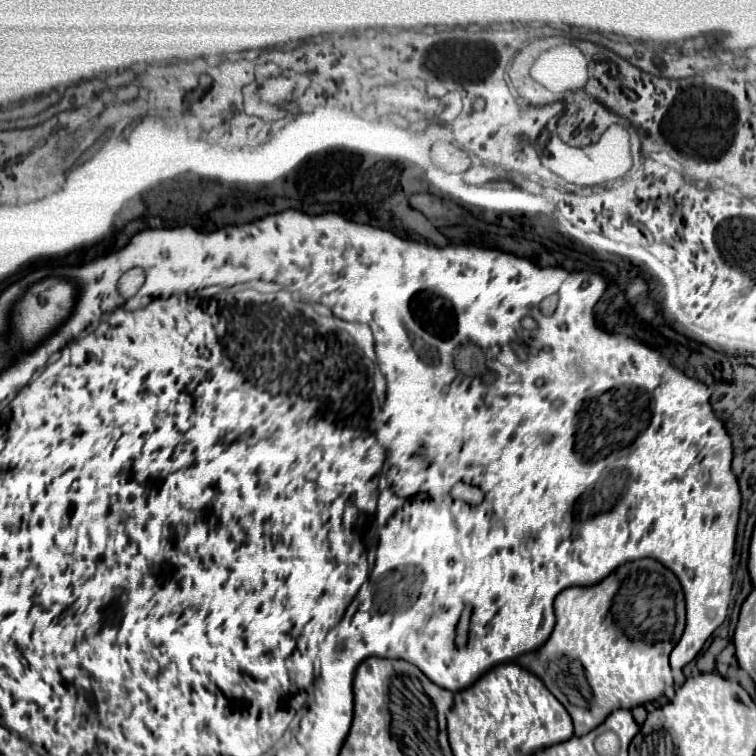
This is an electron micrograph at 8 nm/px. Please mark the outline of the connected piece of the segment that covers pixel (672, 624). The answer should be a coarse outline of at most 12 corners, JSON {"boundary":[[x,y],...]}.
{"boundary":[[637,559],[555,599],[527,657],[587,735],[673,685],[679,579]]}

